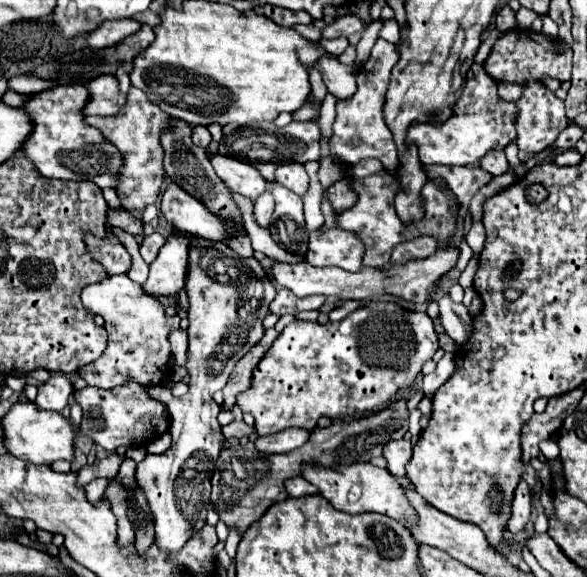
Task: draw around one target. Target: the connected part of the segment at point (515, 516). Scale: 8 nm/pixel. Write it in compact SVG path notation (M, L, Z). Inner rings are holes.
M519 481L517 489L515 489L515 499L513 499L513 507L511 507L511 521L509 521L507 529L513 535L523 531L529 517L531 517L531 487L525 481Z

